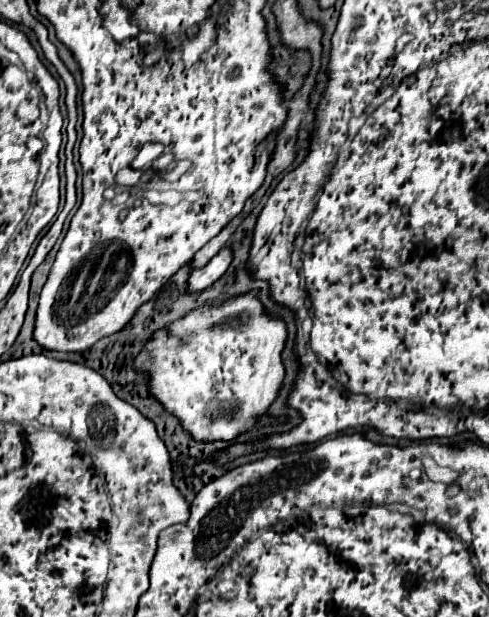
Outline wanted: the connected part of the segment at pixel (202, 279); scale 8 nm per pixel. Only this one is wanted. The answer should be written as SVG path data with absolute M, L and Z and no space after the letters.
M223 247L205 267L201 267L199 271L193 271L193 275L189 277L189 291L201 291L213 285L227 271L231 261L233 261L233 249Z

